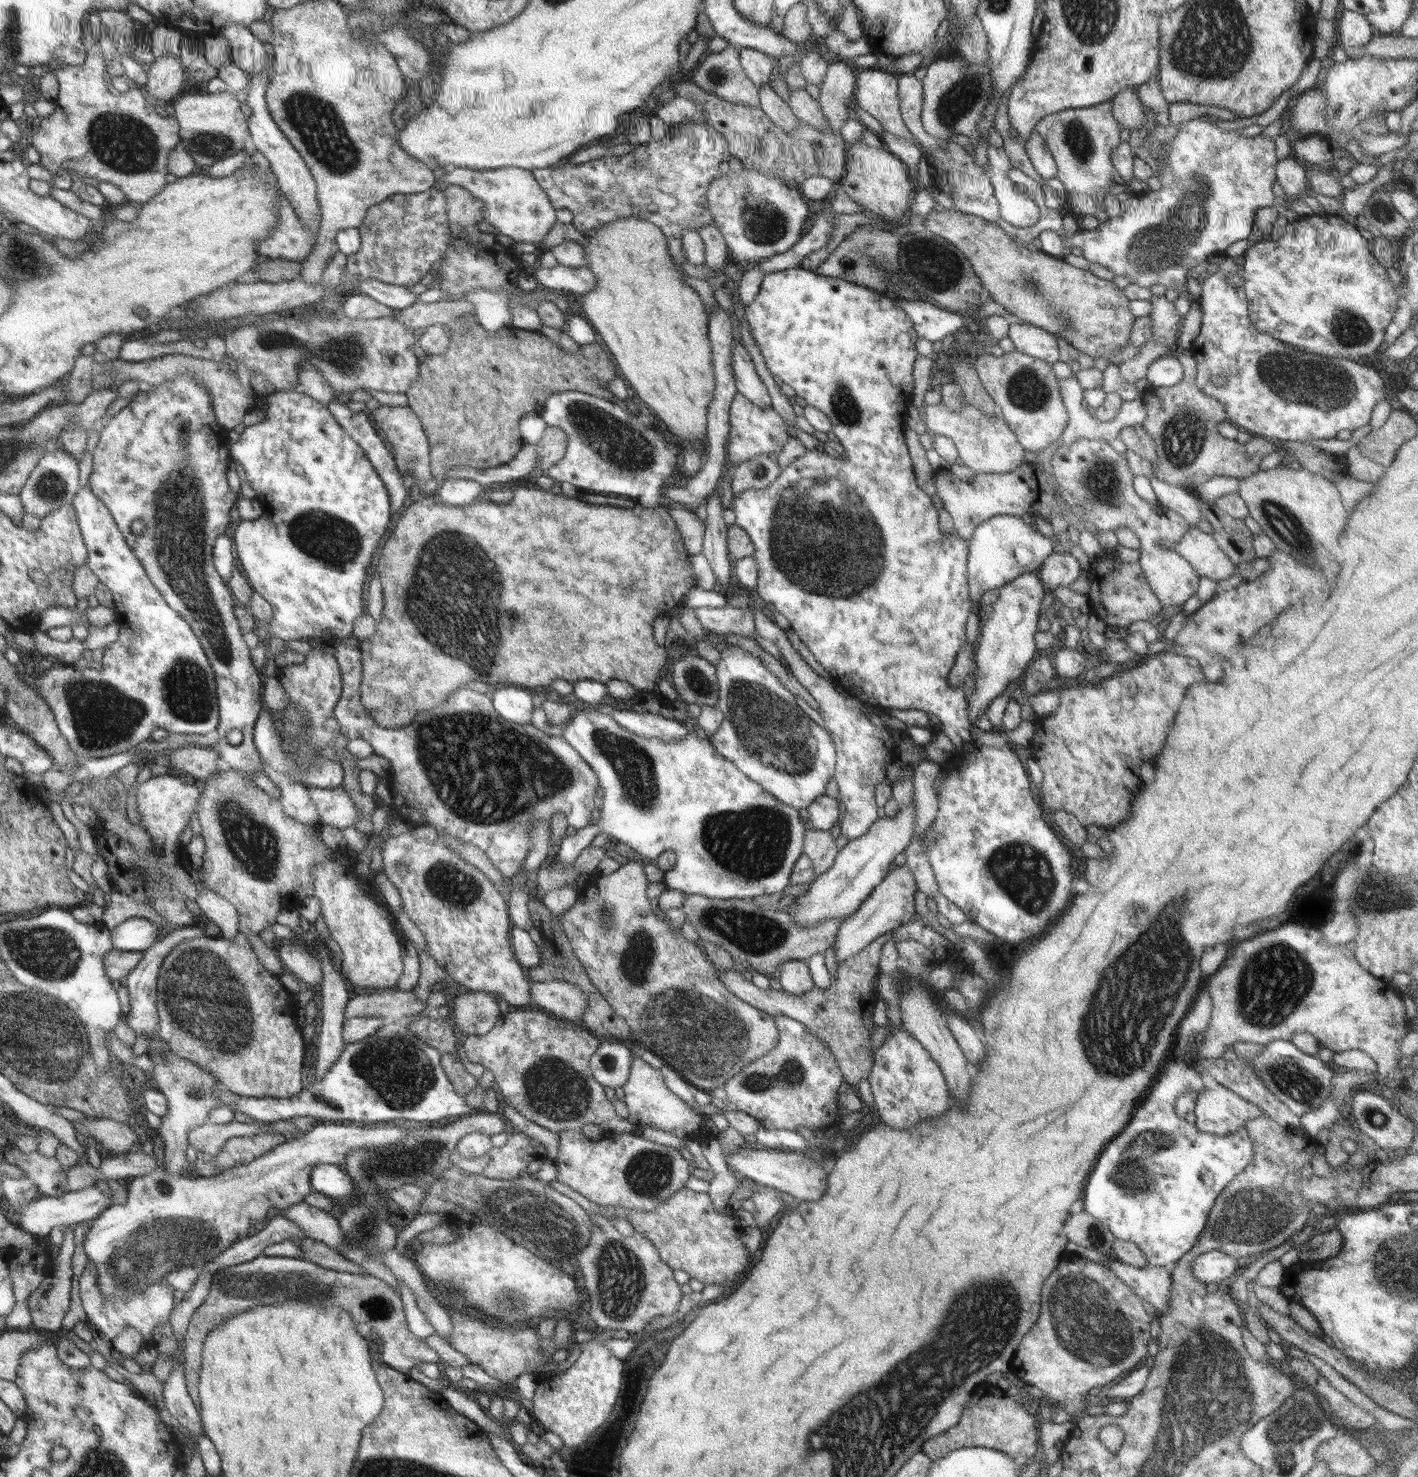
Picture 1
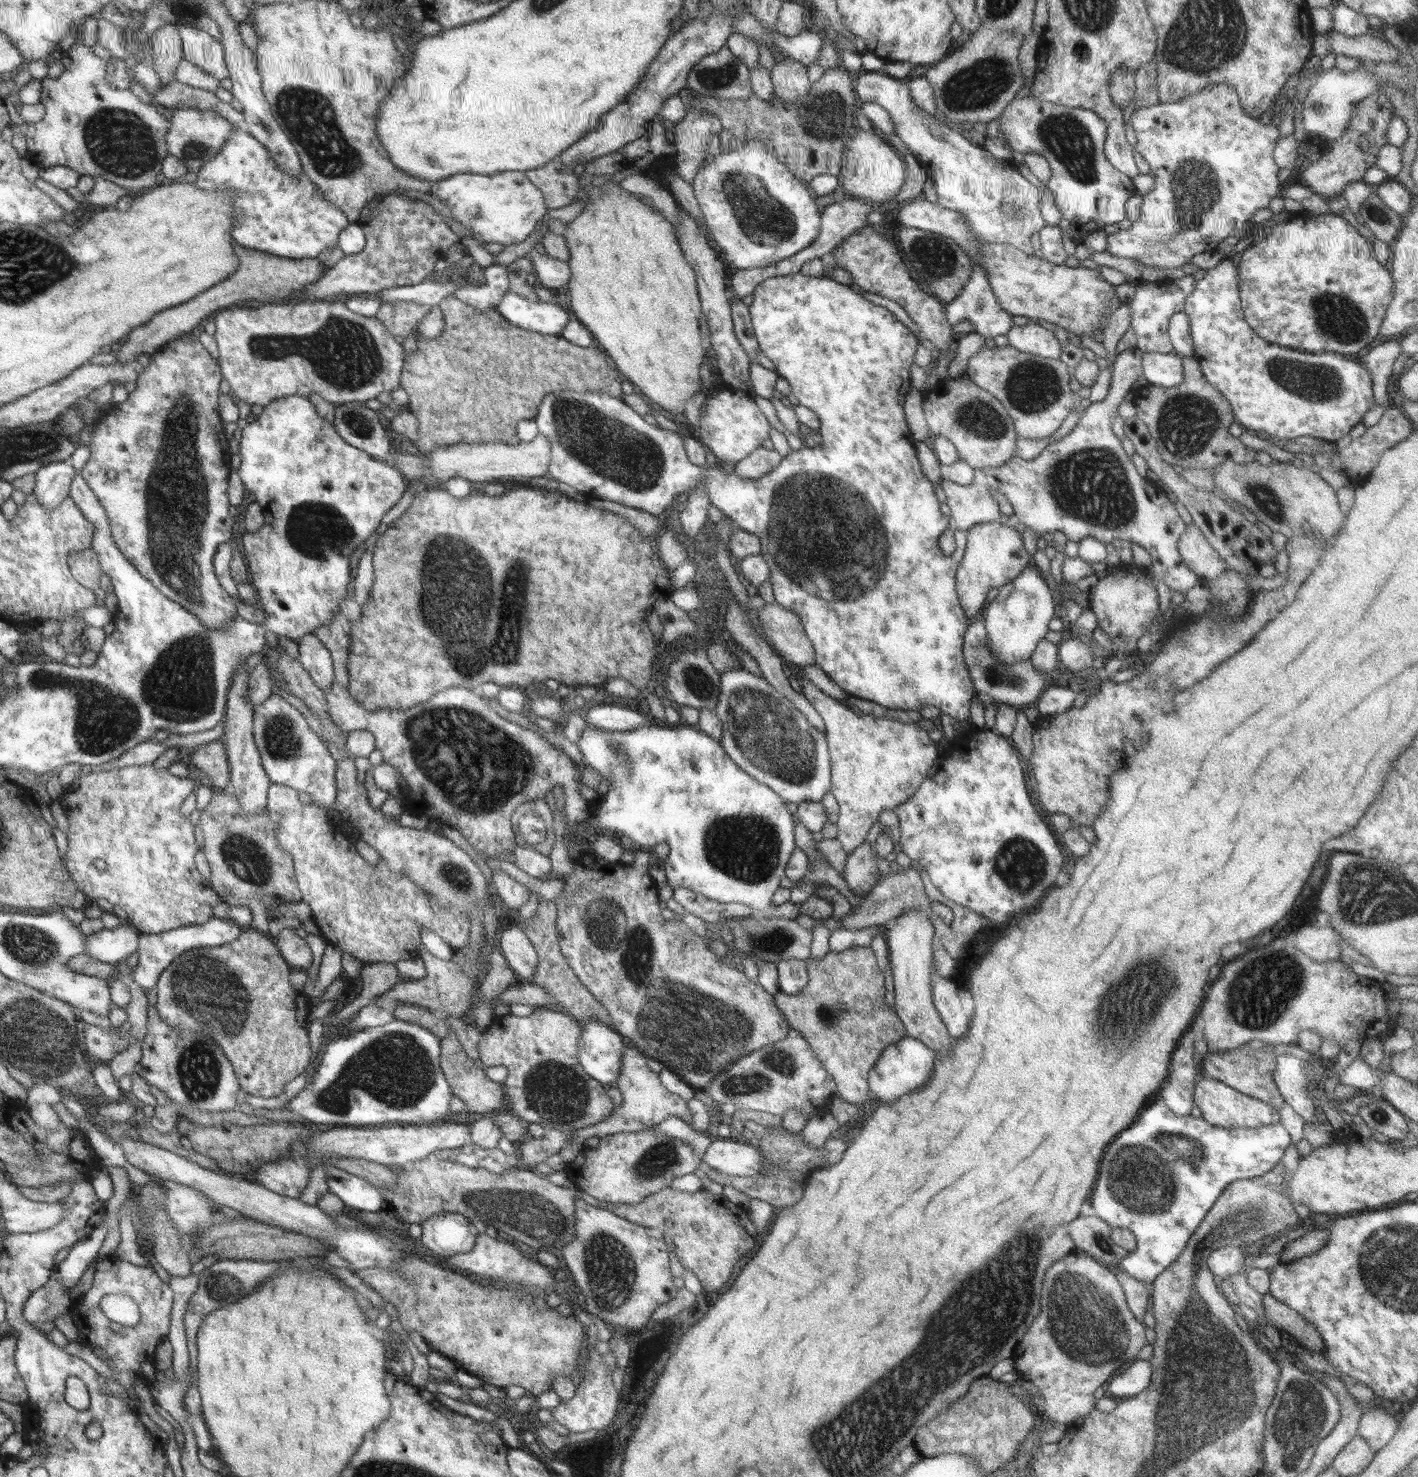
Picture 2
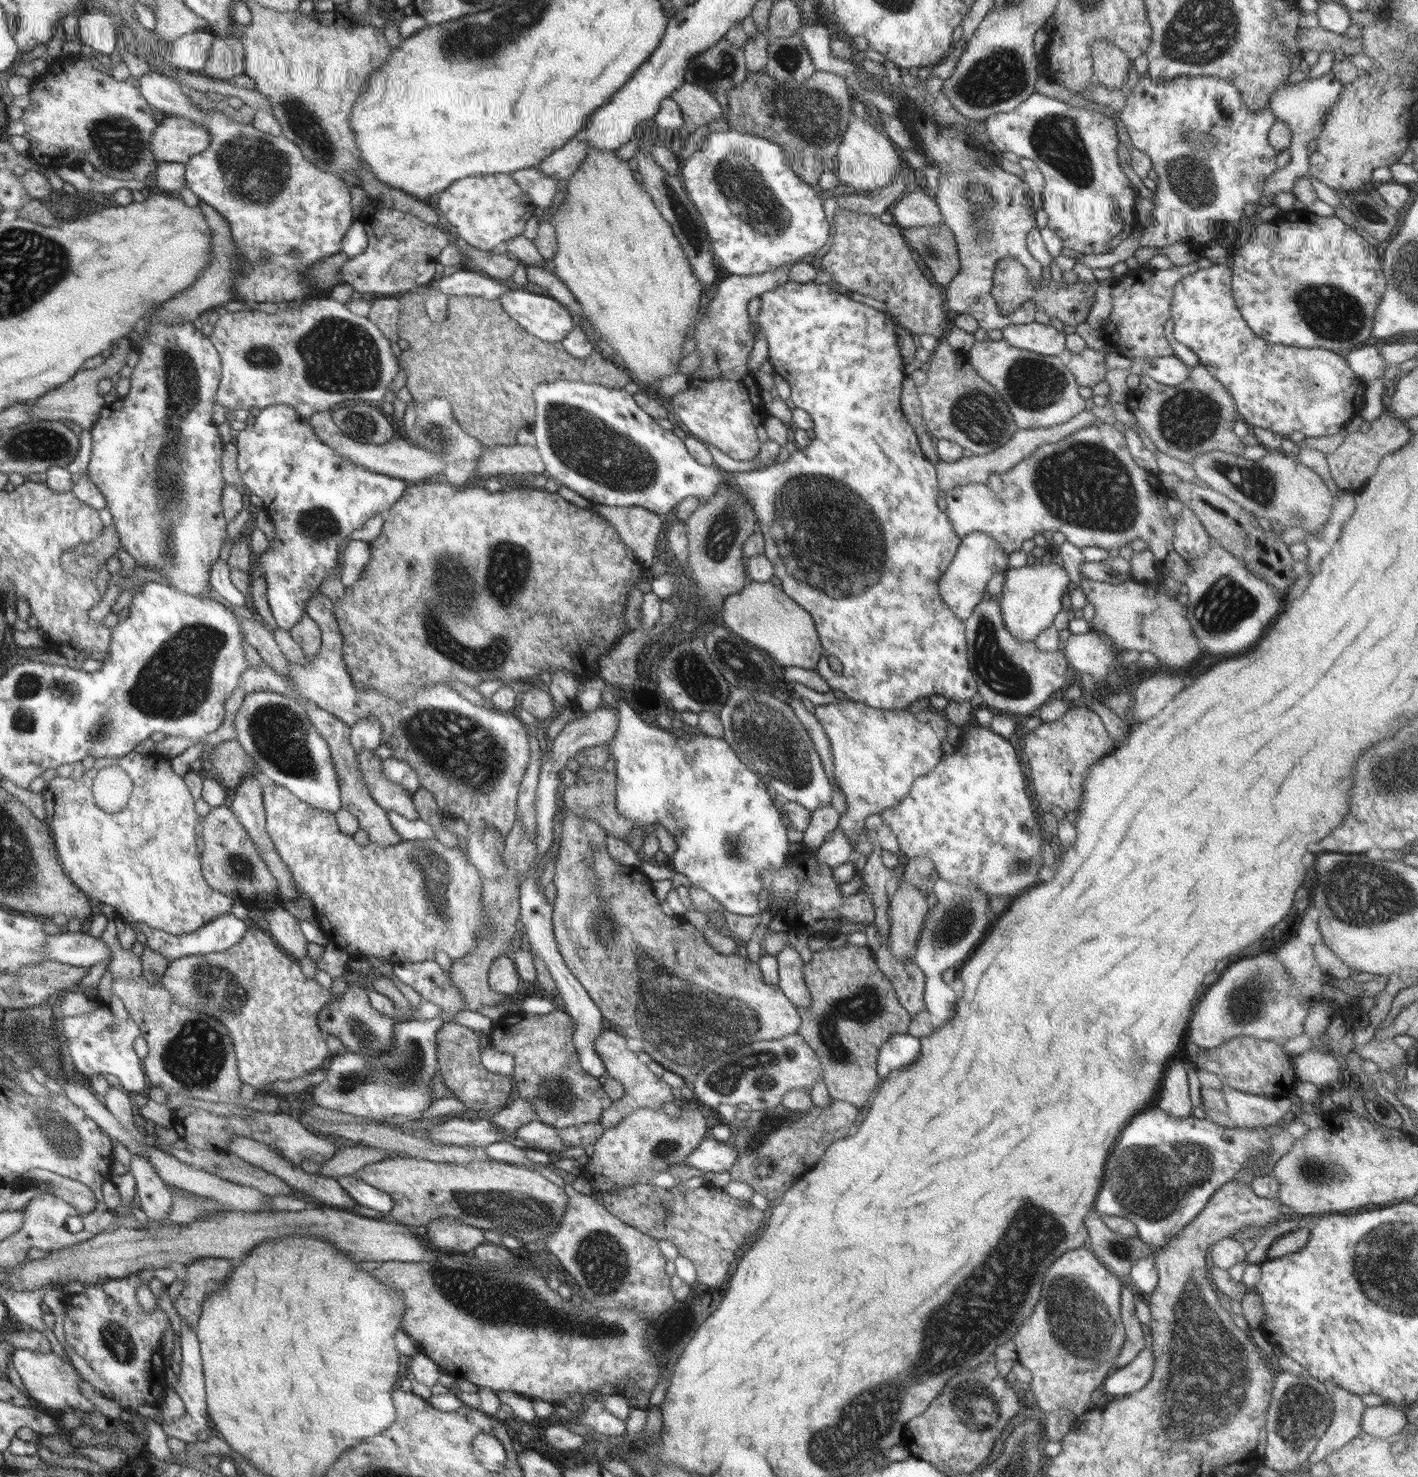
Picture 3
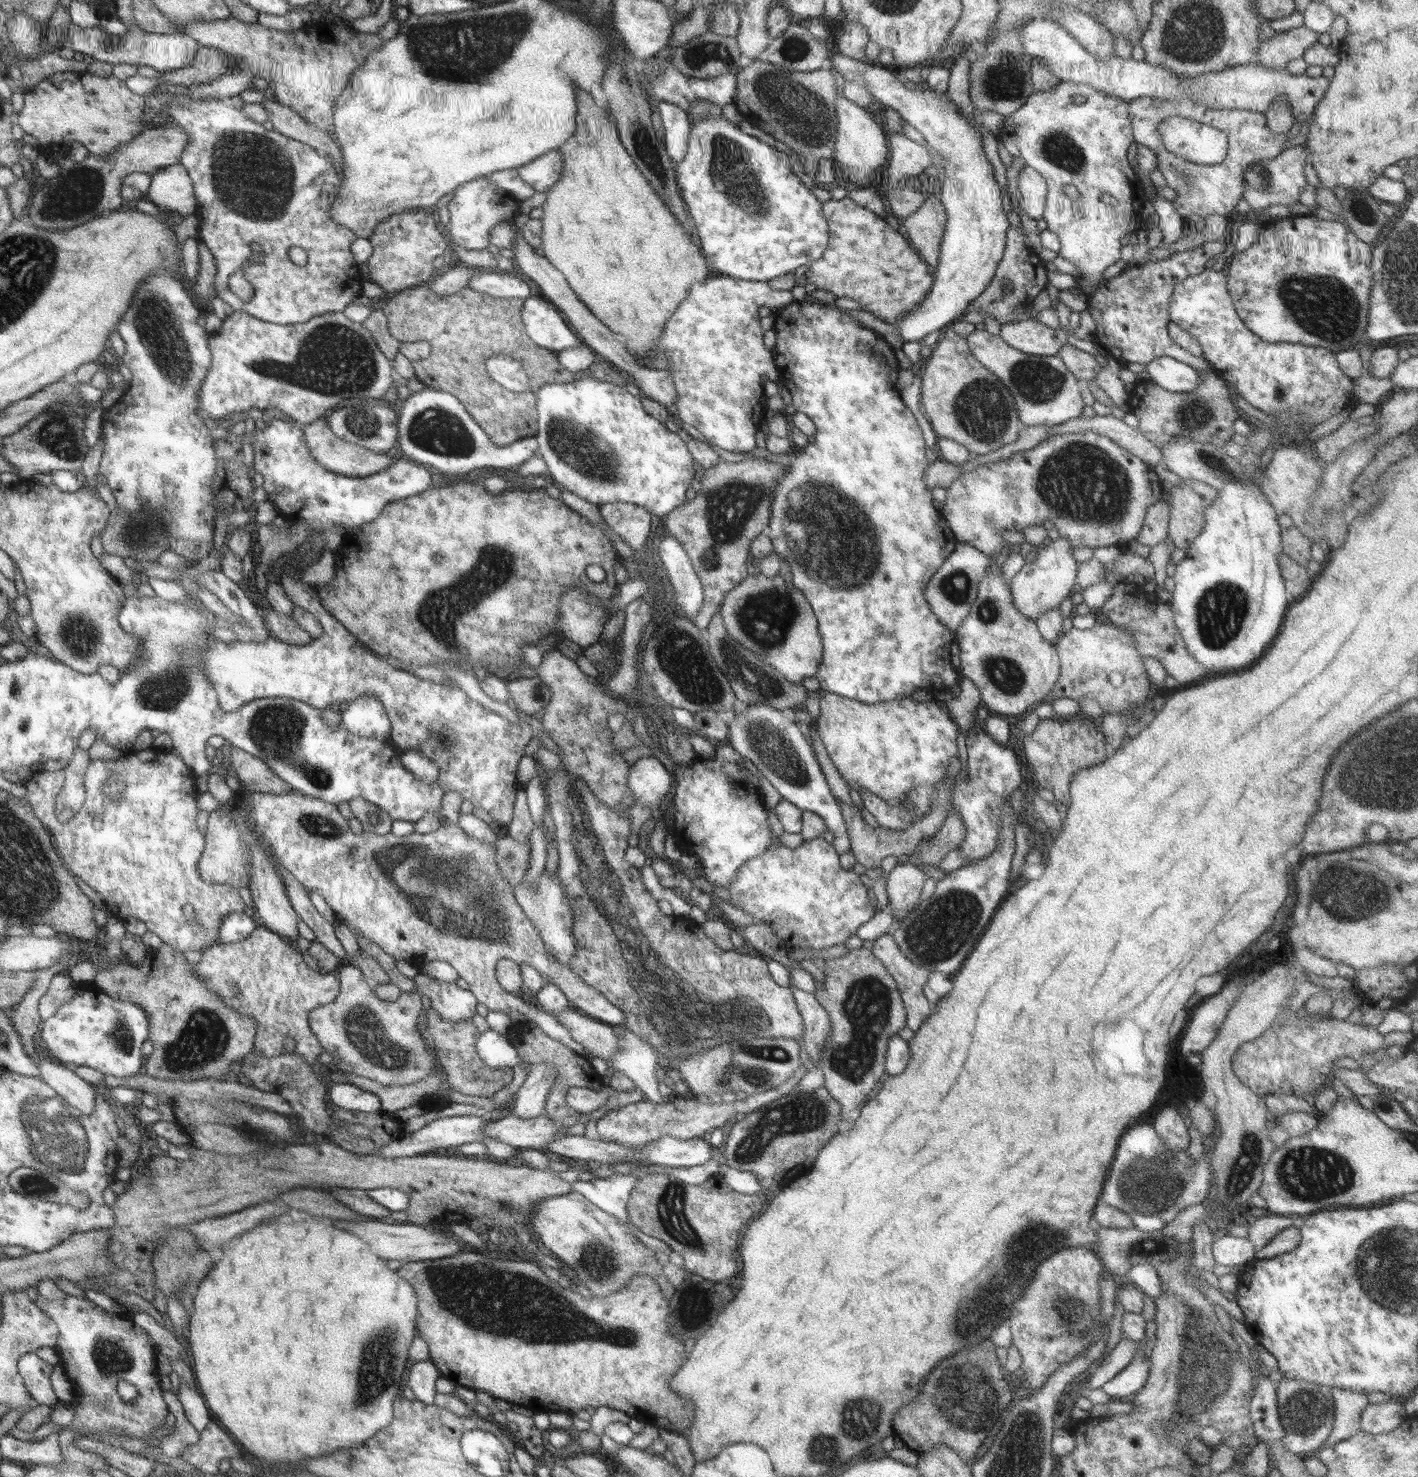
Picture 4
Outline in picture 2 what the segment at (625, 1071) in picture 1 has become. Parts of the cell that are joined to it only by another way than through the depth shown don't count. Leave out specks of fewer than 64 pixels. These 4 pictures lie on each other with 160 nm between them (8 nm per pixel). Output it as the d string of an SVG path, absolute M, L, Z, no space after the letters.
M582 1020L580 1062L598 1082L608 1084L619 1077L627 1039L597 1020Z

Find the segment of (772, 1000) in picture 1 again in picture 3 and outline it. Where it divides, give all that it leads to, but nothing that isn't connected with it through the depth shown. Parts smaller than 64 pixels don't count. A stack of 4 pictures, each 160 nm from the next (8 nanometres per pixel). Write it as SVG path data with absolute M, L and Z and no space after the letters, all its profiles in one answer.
M846 943L840 948L825 948L817 953L812 953L811 962L804 964L802 967L802 974L804 974L804 982L808 991L812 996L812 1006L800 1006L799 1014L801 1018L800 1028L798 1028L798 1035L812 1048L820 1059L820 1064L823 1068L823 1081L825 1082L829 1095L834 1101L843 1101L852 1104L856 1109L860 1110L864 1106L870 1104L872 1096L876 1091L876 1085L881 1084L881 1078L877 1073L877 1060L880 1048L886 1043L893 1035L907 1034L910 1026L912 1016L900 1005L897 1000L896 992L893 985L884 977L884 974L879 970L876 965L873 952L867 946L857 946L852 943Z

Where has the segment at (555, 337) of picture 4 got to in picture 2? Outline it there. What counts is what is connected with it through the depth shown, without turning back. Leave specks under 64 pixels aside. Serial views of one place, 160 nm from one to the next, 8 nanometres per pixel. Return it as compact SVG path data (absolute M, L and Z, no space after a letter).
M512 292L506 293L502 298L497 311L514 326L559 337L570 320L570 314L555 300L532 302Z

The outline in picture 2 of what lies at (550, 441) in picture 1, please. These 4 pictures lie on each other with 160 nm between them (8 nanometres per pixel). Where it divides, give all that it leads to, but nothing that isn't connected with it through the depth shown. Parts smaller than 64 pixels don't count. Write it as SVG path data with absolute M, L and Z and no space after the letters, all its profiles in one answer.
M542 433L532 442L520 442L514 446L502 443L490 444L447 444L433 450L428 459L426 455L393 454L393 463L406 478L418 480L426 477L439 478L439 482L447 481L454 477L460 477L469 482L486 482L486 480L498 480L508 476L526 476L526 478L544 477L548 472L551 459L551 444Z

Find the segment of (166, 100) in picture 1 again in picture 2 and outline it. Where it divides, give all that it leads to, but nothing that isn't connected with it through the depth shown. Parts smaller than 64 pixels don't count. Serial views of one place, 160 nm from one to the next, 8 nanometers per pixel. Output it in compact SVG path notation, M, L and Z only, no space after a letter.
M166 24L154 32L151 38L152 57L154 70L160 77L162 85L171 84L174 81L176 69L180 65L184 52L182 52L182 40L178 36L178 24Z

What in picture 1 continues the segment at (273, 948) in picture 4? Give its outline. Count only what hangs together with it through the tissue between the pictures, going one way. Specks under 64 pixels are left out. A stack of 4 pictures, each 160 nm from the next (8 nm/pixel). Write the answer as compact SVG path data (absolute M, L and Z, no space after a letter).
M240 933L234 943L223 935L185 938L164 957L158 974L160 1039L180 1058L209 1070L216 1086L243 1097L292 1098L303 1092L300 1072L304 1064L304 1040L292 1022L294 1010L297 1012L298 1008L296 996L284 990L278 978L258 964L247 936Z

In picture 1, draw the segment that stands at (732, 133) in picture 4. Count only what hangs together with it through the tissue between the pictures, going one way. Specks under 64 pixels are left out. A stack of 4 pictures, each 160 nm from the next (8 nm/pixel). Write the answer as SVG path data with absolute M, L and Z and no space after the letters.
M743 166L741 173L736 174L730 170L728 176L715 178L708 188L709 209L712 210L715 222L714 226L724 235L729 258L742 260L743 262L761 262L764 259L774 257L790 250L801 238L802 228L806 224L806 217L811 215L805 196L798 187L786 186L783 178L770 172L759 172Z

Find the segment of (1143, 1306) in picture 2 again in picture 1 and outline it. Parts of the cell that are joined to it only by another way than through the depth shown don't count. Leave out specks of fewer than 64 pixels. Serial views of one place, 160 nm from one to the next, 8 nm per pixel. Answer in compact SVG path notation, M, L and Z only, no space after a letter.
M1107 1258L1106 1267L1115 1272L1140 1298L1149 1302L1159 1313L1169 1307L1171 1268L1150 1266L1138 1268Z

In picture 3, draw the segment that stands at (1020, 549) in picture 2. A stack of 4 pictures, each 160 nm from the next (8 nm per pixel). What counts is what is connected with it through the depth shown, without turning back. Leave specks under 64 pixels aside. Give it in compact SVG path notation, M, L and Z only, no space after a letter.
M972 532L961 538L960 547L944 572L940 580L940 594L944 602L954 612L958 620L965 622L970 618L976 605L980 604L988 593L986 584L988 580L1001 570L1008 570L1008 556L1004 554L1000 546L996 546L996 540L989 537L988 534Z

